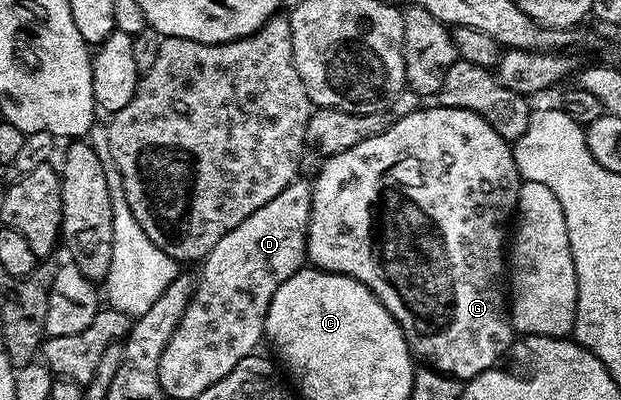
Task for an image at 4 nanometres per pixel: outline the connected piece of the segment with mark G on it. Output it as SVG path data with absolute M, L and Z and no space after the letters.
M435 104L433 108L434 109L426 109L426 107L419 107L415 113L409 113L408 115L397 118L397 120L388 127L388 131L384 131L380 135L372 135L372 139L364 139L364 143L356 143L356 147L348 147L348 151L340 151L336 155L325 158L325 160L321 162L322 170L319 171L318 178L313 178L312 181L314 194L312 195L310 226L308 227L308 235L306 236L306 256L309 264L313 266L313 268L323 269L329 273L343 273L367 285L376 295L376 299L380 299L380 303L384 303L384 307L390 312L392 319L396 319L396 323L404 331L406 342L410 344L410 351L414 354L415 358L417 358L419 362L425 363L429 368L434 369L437 373L444 373L447 377L457 377L459 381L465 383L473 379L476 375L495 368L495 366L499 364L503 354L505 354L516 341L514 328L510 325L508 297L504 292L504 274L508 269L508 257L506 254L508 249L508 226L511 224L518 207L518 186L520 184L520 178L518 168L514 162L513 148L511 148L508 142L506 142L485 119L472 111L464 111L463 109L454 110L452 107L444 107L439 104Z

